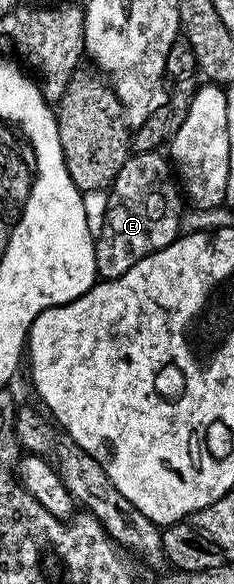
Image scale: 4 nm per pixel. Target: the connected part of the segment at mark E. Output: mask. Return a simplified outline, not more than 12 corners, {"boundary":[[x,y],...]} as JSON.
{"boundary":[[159,150],[129,154],[107,192],[96,273],[116,279],[182,234]]}

